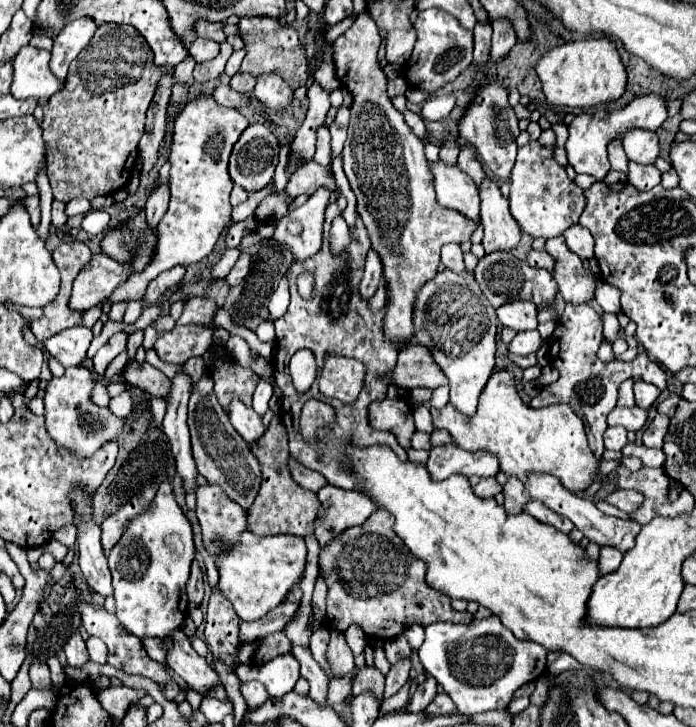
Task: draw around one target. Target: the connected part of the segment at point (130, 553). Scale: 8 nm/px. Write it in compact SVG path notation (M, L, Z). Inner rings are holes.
M166 479L149 509L129 521L119 543L109 553L117 617L133 635L139 639L165 637L181 627L187 611L185 583L193 559L195 545L191 523L175 503L171 485Z

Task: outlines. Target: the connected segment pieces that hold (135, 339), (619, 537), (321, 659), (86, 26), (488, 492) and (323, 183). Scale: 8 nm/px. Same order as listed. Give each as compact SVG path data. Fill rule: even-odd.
M135 331L135 333L129 335L129 341L127 341L129 359L127 359L127 363L129 363L129 361L135 361L135 353L137 353L137 349L141 347L141 341L143 341L143 331Z
M529 473L527 475L527 481L525 481L525 493L531 497L531 499L537 499L541 501L543 505L547 505L551 511L567 517L569 521L573 521L573 525L589 539L589 541L595 541L599 543L601 547L609 545L609 547L615 547L619 551L629 551L633 545L635 545L635 537L637 533L641 531L639 525L635 525L635 521L627 519L627 521L621 521L617 517L609 517L605 513L601 513L593 501L589 499L583 499L567 489L563 489L563 485L559 485L559 479L557 477L551 477L551 475L545 475L545 473Z
M313 631L311 635L311 641L309 641L309 647L313 651L313 657L319 665L325 667L325 671L331 675L331 671L327 669L327 661L325 661L325 631Z
M77 19L65 25L65 29L55 37L51 49L49 69L59 81L65 81L69 63L79 55L79 51L91 41L91 33L95 33L95 23L91 19Z
M479 479L479 483L473 487L477 497L495 497L501 491L501 485L497 483L497 479Z
M309 161L309 163L301 165L295 171L295 175L291 175L291 179L287 183L287 195L289 197L297 197L303 193L311 195L319 187L325 187L329 191L337 191L333 171L331 171L331 167L321 167L315 161Z

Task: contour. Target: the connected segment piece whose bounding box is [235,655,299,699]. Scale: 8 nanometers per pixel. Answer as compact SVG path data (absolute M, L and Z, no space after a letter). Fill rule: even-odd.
M279 655L259 669L255 669L255 665L239 665L235 673L241 681L261 681L267 687L267 693L277 699L293 691L299 679L299 661L291 655Z

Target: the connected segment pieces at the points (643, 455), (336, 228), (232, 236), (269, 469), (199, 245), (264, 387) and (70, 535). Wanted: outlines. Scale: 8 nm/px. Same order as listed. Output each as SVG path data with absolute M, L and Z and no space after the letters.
M627 443L621 453L641 459L645 467L663 467L663 461L665 461L665 453L661 449L651 449L651 447L635 445L635 443Z
M342 216L337 217L330 230L330 246L331 243L339 249L341 247L341 253L345 253L346 248L350 243L349 227Z
M249 217L247 221L241 221L241 223L229 225L227 235L225 235L225 245L227 247L237 247L237 243L241 241L241 237L245 237L247 233L251 233L255 227L257 227L257 221L253 217Z
M273 421L269 429L265 431L263 439L255 445L251 445L251 453L257 457L263 473L263 483L261 491L247 509L247 529L255 535L267 537L267 535L277 535L277 533L303 533L309 535L313 533L313 521L319 513L319 499L315 493L299 487L289 473L287 467L287 431L281 421Z
M211 97L195 99L189 105L185 105L185 109L175 119L173 127L173 143L169 155L171 201L167 213L157 225L159 243L155 249L155 257L143 273L131 275L111 293L111 303L141 301L149 281L155 279L161 271L167 271L175 265L197 263L213 251L221 231L231 221L229 193L233 189L233 181L227 171L229 155L241 133L247 129L247 125L249 121L237 109L223 107L211 101Z
M259 377L259 383L257 383L257 389L255 389L255 395L253 395L253 409L263 415L269 407L269 399L271 399L271 393L273 393L273 383Z
M65 525L63 529L57 529L55 535L51 533L51 539L57 539L57 541L61 541L63 545L73 547L73 545L75 545L75 527L73 527L73 525Z

